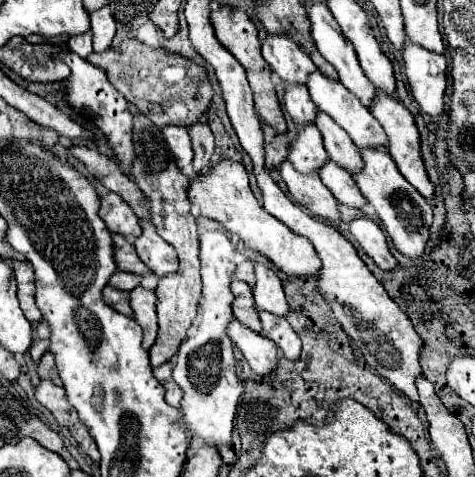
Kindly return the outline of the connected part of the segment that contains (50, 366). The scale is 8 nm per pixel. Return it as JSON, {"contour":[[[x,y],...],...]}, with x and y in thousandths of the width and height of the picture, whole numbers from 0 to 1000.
{"contour":[[[101,736],[93,748],[88,748],[88,757],[80,761],[80,790],[93,799],[93,795],[101,795],[101,799],[109,799],[114,807],[131,807],[131,799],[126,799],[126,786],[122,786],[122,774],[118,774],[118,761],[114,761],[114,748],[109,748],[109,740]]]}

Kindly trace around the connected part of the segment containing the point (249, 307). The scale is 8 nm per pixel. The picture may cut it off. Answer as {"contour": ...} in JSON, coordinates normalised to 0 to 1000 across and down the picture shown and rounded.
{"contour":[[[497,589],[488,593],[488,614],[493,614],[493,660],[505,677],[514,677],[518,686],[526,686],[531,694],[547,698],[552,681],[547,681],[547,665],[535,639],[535,623],[531,623],[531,602],[518,597],[514,589]]]}

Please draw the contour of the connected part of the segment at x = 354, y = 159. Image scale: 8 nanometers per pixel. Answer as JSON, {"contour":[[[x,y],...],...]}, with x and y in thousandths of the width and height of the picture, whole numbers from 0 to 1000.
{"contour":[[[669,233],[665,266],[674,270],[674,279],[682,287],[682,308],[686,308],[691,325],[695,325],[695,333],[707,346],[716,346],[720,354],[737,358],[737,363],[758,363],[758,354],[766,350],[762,338],[758,338],[758,317],[741,300],[741,291],[733,287],[733,279],[716,262],[707,262],[678,233]]]}

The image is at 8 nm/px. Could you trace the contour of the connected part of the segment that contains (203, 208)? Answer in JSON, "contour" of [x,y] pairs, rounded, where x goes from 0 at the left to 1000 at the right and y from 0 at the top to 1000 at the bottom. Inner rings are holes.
{"contour":[[[467,333],[434,363],[413,367],[400,379],[400,426],[421,434],[421,447],[438,459],[459,463],[484,488],[497,488],[531,526],[568,543],[589,568],[611,581],[640,581],[640,577],[669,577],[674,568],[674,539],[665,535],[657,509],[627,488],[615,488],[594,463],[573,455],[556,442],[556,434],[535,413],[522,363],[509,342]]]}

